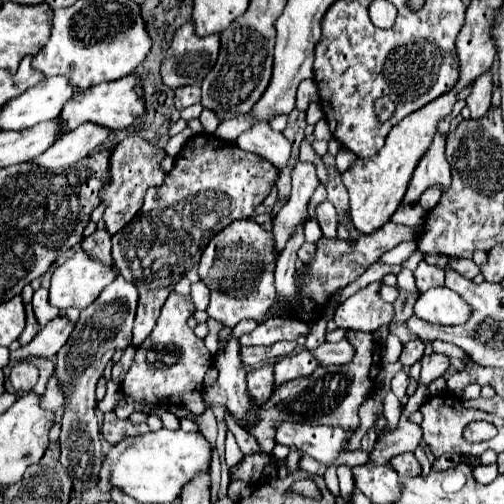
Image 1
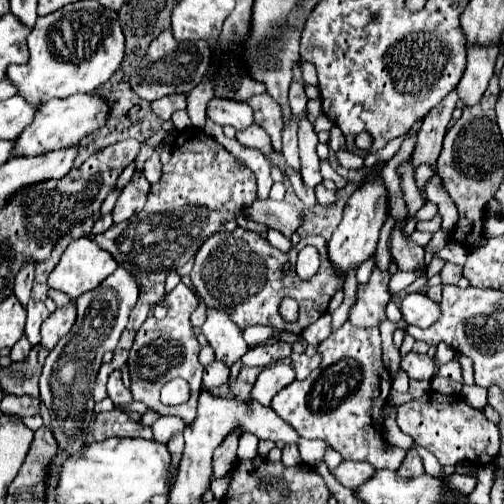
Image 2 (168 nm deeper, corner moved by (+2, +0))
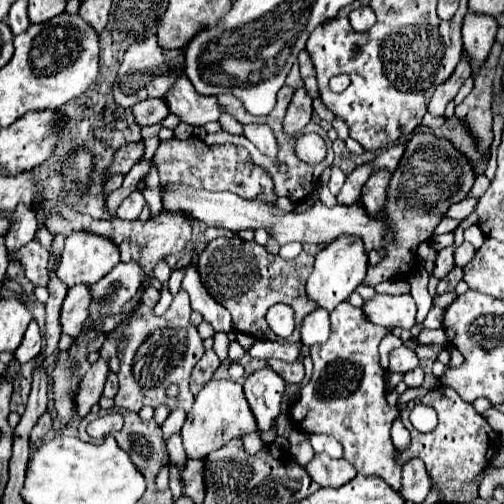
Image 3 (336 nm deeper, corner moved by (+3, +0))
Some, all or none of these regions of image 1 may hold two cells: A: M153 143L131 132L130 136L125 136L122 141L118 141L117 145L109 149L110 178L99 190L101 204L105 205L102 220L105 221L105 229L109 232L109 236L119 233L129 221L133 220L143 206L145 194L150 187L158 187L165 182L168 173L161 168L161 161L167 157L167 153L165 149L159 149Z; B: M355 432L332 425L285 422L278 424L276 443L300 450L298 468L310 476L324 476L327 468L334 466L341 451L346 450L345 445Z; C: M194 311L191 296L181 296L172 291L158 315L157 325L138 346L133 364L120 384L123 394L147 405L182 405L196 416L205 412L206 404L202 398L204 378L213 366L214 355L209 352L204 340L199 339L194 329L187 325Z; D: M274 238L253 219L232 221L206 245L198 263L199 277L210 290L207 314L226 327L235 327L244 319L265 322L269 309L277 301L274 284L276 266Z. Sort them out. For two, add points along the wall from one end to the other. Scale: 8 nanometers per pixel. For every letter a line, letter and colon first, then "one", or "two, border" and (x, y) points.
A: one
B: two, border (300, 452), (315, 458), (326, 469)
C: one
D: one

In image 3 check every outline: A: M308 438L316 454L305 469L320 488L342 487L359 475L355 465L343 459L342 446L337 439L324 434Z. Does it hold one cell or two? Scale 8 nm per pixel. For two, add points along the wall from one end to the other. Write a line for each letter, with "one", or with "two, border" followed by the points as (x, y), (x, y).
A: two, border (316, 454), (325, 453), (331, 458), (342, 458)

